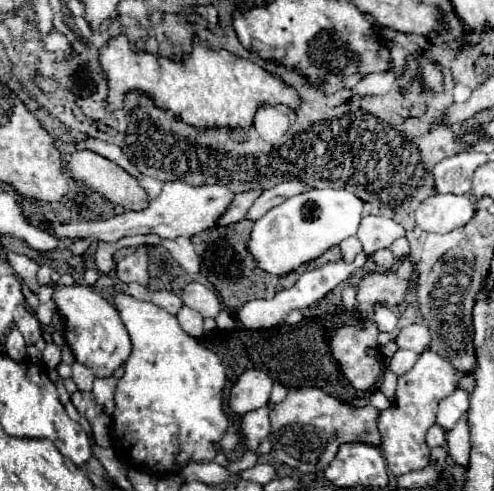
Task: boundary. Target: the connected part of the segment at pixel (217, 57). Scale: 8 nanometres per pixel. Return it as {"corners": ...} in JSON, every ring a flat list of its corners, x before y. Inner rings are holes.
{"corners":[[119,34,103,44,99,50,99,64,109,88,109,110,119,110,125,94,137,92,149,96,157,108,171,112,175,118,181,118,181,122,197,130,247,130,253,124,257,108,261,106,283,104,295,112,301,104,299,92,293,86,287,86,279,76,263,70,247,58,231,54,225,48,215,50,205,46,197,38,193,38,193,48,185,58,171,60,145,50,137,52,129,38]]}

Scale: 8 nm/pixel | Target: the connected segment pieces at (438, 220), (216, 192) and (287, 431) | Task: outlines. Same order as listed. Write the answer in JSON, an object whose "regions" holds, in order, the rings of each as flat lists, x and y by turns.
{"regions":[[[435,194,417,208,417,226,425,232,447,234,465,226,473,218,473,202,467,196]],[[165,182,161,194,151,200,149,208,139,212,123,212,119,216,113,216,109,220,101,222,71,222,71,224,53,224,53,234,57,238,99,238,105,242,117,242,119,238,133,236,133,234,157,234,159,238,191,238,203,230,209,230,217,224,219,216,227,210,227,206,233,200,233,192,223,186,189,186,185,182]],[[295,388,289,390,285,402,277,404,271,412,271,442,275,450,275,458,285,462,287,466,303,472,317,474,323,472,329,462,335,458,339,446,361,442,371,446,381,446,381,434,377,430,377,414,375,406,353,408,351,404,339,402,329,396,321,388]]]}

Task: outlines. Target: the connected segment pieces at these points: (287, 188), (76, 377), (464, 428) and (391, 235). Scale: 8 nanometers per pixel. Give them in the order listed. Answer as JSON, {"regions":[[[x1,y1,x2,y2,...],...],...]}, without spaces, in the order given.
{"regions":[[[283,182,283,184,279,184,279,186,275,186,275,188,271,188,271,190,265,190,255,202,253,202,253,206,249,208,249,214,245,216,247,220,251,220,251,222,255,222,255,220,259,220,267,210,271,210,273,206,277,206,277,204,281,204,281,202,285,202,287,198,291,198,291,196,295,196,295,194,301,194,303,192,303,184,301,182]],[[79,362,73,364,73,376,71,376,71,378,73,378,73,382,77,384,77,388,83,390,83,392,89,392,91,386,93,386,93,380,95,380,93,372,91,372,87,366,79,364]],[[467,414,459,418,453,430,447,432,447,446,449,446,449,456,453,462,467,466,469,464,469,424,467,424]],[[365,216,357,232,357,238,361,240,363,252,367,256,373,256,381,248,389,248,391,242,401,236,405,236,403,226,381,216]]]}

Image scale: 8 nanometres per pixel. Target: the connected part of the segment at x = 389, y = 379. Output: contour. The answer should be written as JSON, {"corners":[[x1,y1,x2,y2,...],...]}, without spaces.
{"corners":[[387,370,387,374,384,374,381,384,381,392,383,392,389,400,393,400,393,398,395,398,395,388,397,388,397,376,395,376,391,370]]}

